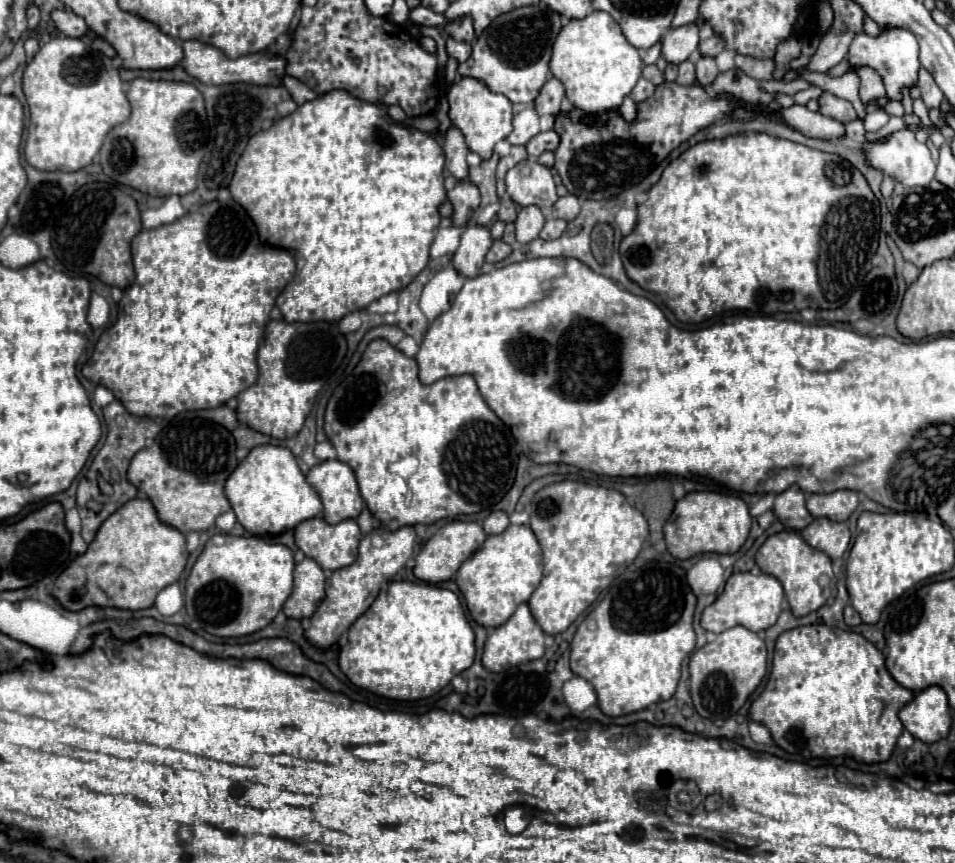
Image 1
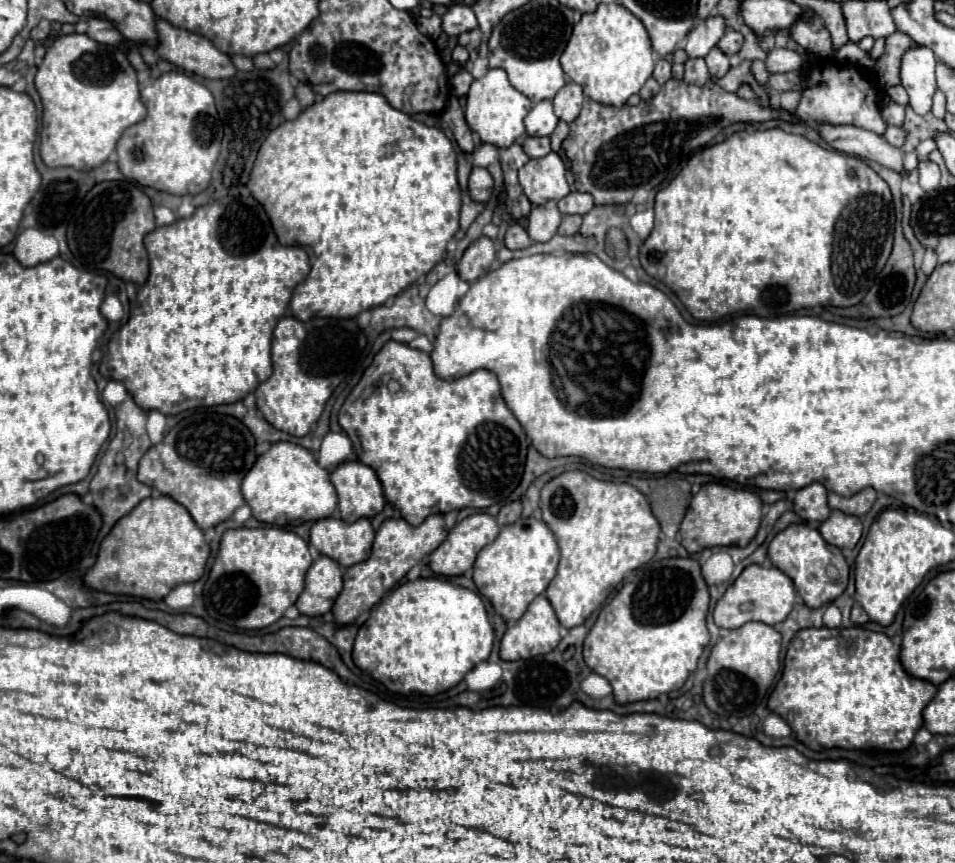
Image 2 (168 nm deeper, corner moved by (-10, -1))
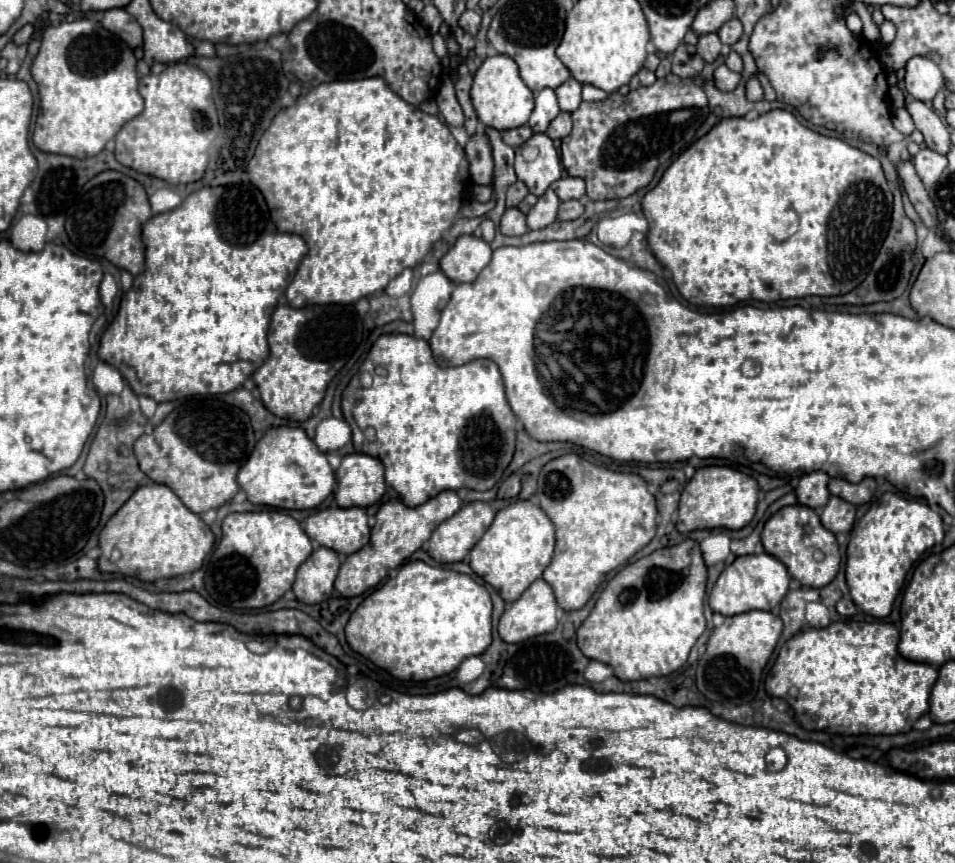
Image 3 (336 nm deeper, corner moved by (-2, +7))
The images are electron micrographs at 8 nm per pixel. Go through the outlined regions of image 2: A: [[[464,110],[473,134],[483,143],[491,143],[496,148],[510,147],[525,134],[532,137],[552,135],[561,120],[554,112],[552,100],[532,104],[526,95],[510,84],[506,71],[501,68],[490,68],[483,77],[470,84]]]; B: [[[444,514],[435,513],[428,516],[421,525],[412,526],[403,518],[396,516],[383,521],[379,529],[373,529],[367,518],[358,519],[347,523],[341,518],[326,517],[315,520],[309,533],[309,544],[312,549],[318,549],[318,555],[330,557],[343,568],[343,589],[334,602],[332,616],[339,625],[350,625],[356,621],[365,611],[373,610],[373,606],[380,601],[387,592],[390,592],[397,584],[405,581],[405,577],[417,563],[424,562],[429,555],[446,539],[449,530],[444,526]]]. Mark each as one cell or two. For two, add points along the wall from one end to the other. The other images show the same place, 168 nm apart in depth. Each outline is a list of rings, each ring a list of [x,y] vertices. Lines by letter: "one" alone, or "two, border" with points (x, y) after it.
A: two, border (533, 104), (523, 121), (527, 133)
B: two, border (375, 531), (369, 555), (364, 560), (344, 569)

